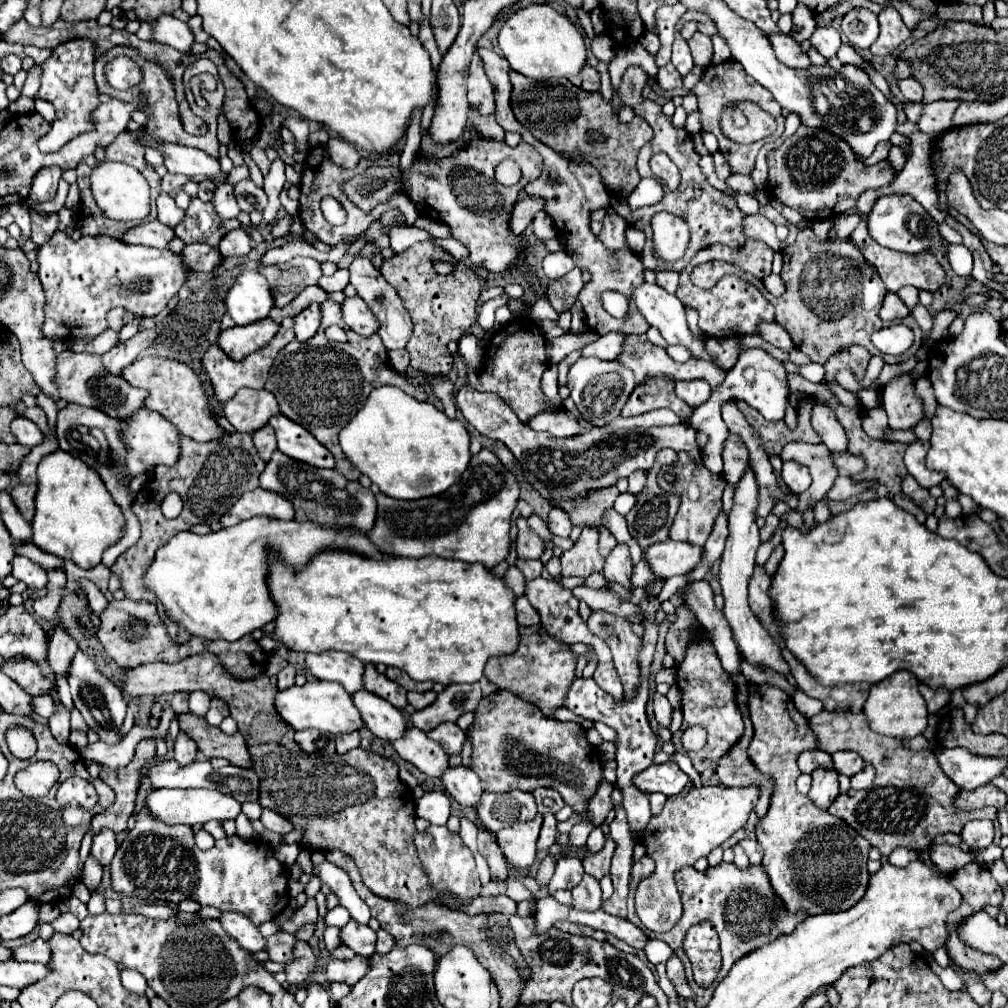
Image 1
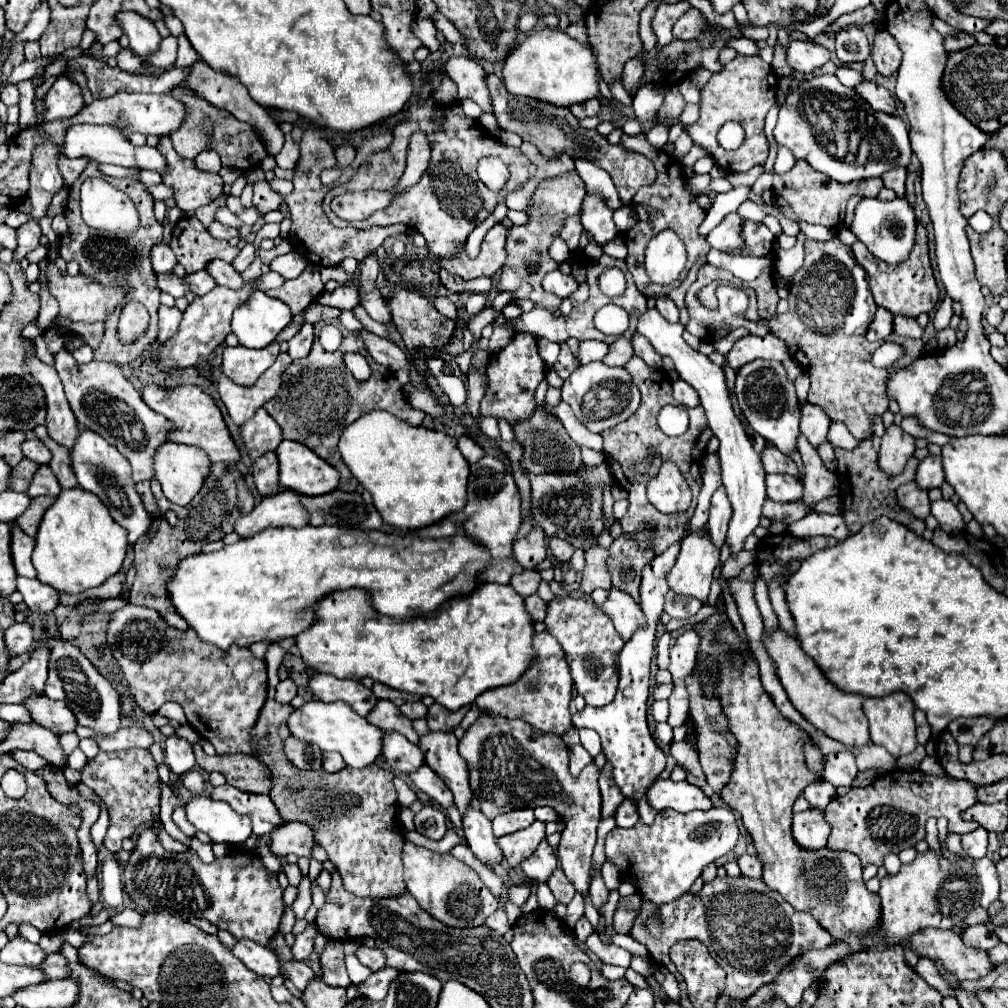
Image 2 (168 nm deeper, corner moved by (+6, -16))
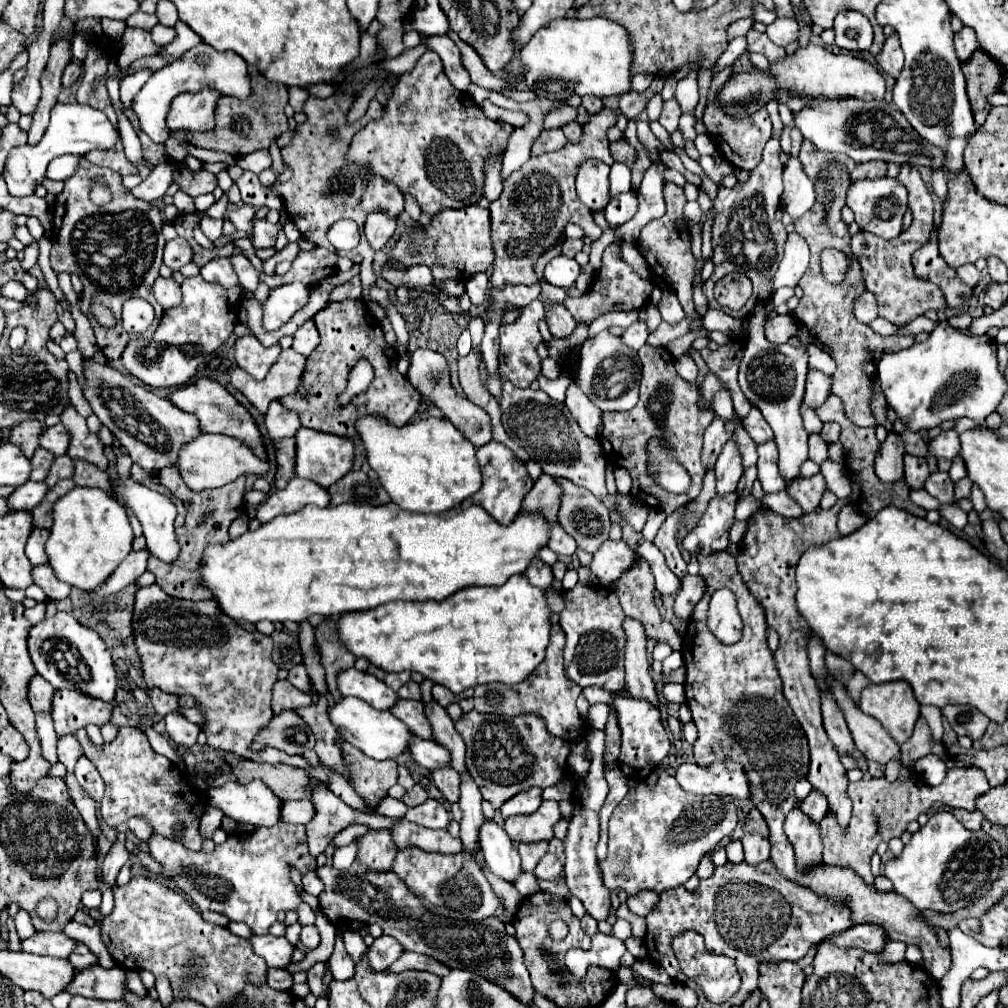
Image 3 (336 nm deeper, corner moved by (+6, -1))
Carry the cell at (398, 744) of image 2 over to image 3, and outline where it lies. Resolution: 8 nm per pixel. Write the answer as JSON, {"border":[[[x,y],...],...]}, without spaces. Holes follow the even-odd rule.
{"border":[[[413,737],[409,753],[421,767],[427,769],[451,767],[451,753],[435,741],[421,741],[419,737]]]}

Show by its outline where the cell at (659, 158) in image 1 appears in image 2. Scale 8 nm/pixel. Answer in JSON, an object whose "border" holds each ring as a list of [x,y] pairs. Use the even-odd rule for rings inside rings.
{"border":[[[489,74],[487,82],[489,82],[489,90],[493,94],[493,114],[497,118],[499,128],[511,130],[511,132],[519,134],[523,140],[535,144],[543,156],[553,158],[553,156],[569,154],[571,158],[583,158],[583,160],[589,160],[595,166],[607,170],[619,190],[621,202],[625,206],[631,204],[637,188],[655,182],[657,172],[649,158],[645,158],[639,152],[631,152],[631,150],[623,148],[621,144],[615,144],[615,146],[609,144],[607,138],[601,136],[597,130],[585,130],[579,124],[579,120],[571,114],[569,108],[557,108],[553,104],[541,104],[541,100],[513,96],[505,90],[503,80],[497,78],[495,74]]]}

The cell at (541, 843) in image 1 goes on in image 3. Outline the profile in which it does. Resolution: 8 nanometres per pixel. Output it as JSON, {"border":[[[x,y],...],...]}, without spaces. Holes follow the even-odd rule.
{"border":[[[541,841],[541,843],[519,843],[517,849],[521,855],[523,871],[533,871],[535,865],[539,863],[539,859],[547,853],[547,843],[545,841]]]}

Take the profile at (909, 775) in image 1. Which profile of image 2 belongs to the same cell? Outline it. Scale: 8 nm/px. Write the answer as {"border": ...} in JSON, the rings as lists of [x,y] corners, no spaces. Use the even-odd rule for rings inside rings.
{"border":[[[893,770],[879,776],[873,784],[851,788],[849,794],[827,804],[825,820],[831,824],[827,846],[857,854],[863,866],[883,866],[887,854],[899,854],[925,840],[927,818],[947,818],[949,834],[967,834],[979,828],[977,822],[965,822],[959,816],[975,802],[975,788],[965,780],[945,780],[921,770]]]}

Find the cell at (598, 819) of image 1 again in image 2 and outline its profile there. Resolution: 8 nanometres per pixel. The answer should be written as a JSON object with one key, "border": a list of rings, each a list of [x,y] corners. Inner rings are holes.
{"border":[[[607,764],[603,770],[601,770],[601,776],[599,776],[599,788],[601,788],[601,816],[613,816],[617,806],[623,802],[623,794],[621,790],[613,784],[613,778],[611,778],[611,766]]]}

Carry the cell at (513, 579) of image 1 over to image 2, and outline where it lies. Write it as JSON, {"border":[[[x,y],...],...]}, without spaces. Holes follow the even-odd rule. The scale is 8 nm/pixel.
{"border":[[[537,594],[525,598],[525,610],[527,610],[529,616],[531,616],[533,620],[537,620],[537,622],[541,622],[541,620],[545,618],[545,602],[543,602]]]}

